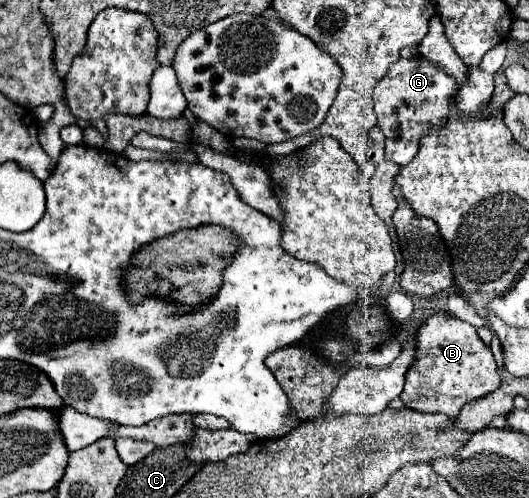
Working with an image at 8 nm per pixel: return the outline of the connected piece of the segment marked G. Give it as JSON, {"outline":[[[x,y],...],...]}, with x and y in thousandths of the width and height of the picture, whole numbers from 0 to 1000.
{"outline":[[[783,112],[775,120],[756,116],[733,137],[730,153],[707,177],[707,225],[730,273],[730,309],[737,325],[756,333],[779,325],[790,309],[798,269],[828,261],[847,245],[851,209],[866,181],[866,165],[802,112]]]}

